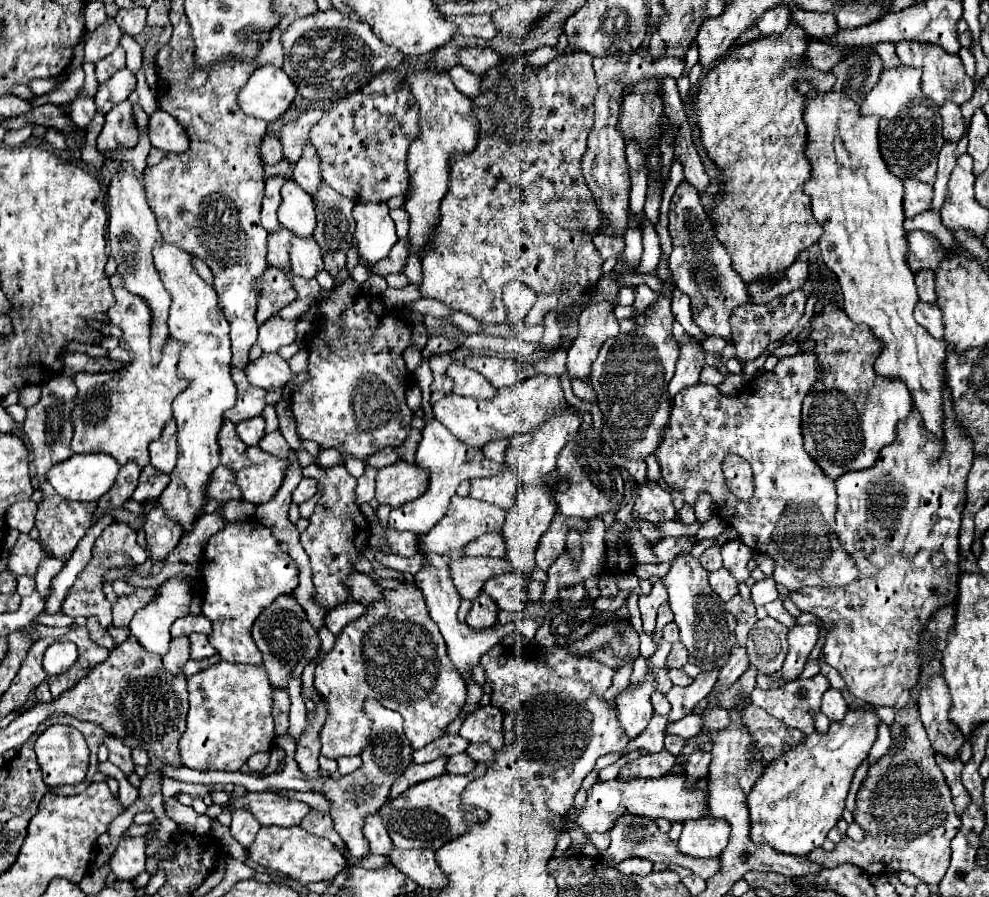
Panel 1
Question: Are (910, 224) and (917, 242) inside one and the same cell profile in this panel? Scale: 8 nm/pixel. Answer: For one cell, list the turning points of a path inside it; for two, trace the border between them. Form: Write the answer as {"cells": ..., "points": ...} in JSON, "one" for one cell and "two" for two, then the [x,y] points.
{"cells":"two","points":[[907,233],[913,231],[925,232],[931,239],[940,243],[940,246],[945,250]]}

